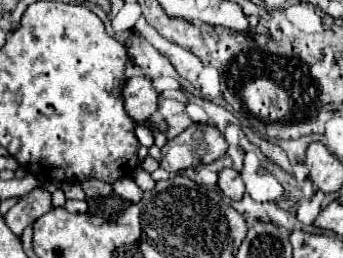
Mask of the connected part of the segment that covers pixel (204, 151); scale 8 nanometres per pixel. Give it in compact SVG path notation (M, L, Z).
M196 122L174 140L168 140L168 144L162 148L162 154L168 154L172 146L186 146L186 150L192 154L192 166L210 164L228 150L228 142L216 126Z

